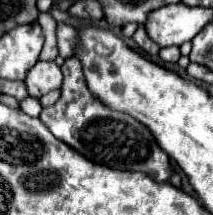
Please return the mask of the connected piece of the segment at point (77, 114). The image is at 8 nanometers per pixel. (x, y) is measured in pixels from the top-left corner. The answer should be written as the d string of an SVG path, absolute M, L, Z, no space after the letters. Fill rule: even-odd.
M68 57L62 65L62 73L64 85L60 89L60 99L54 105L44 107L40 113L40 121L52 131L52 135L98 165L122 171L142 171L156 181L168 181L172 173L170 163L166 153L152 139L152 133L130 115L106 109L88 91L78 59Z

